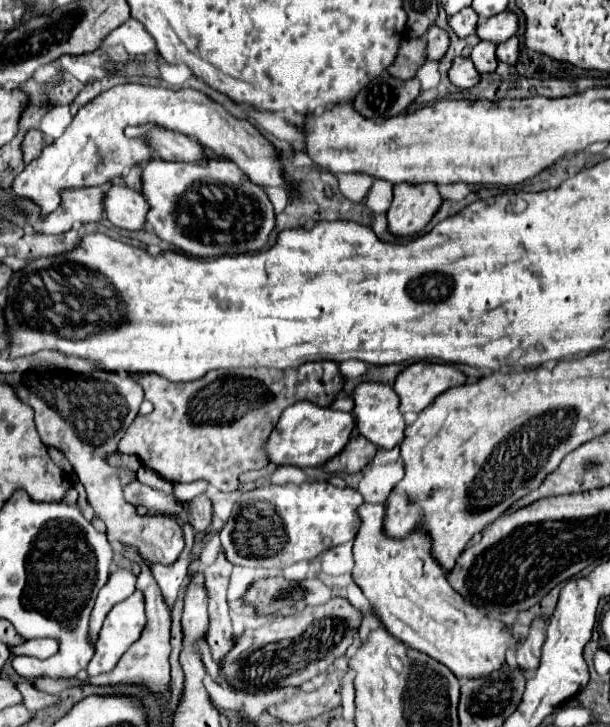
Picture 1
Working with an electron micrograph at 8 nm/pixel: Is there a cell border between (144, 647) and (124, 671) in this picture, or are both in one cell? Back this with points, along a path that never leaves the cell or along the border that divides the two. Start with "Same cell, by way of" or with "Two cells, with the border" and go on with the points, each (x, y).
Same cell, by way of (128, 655)

